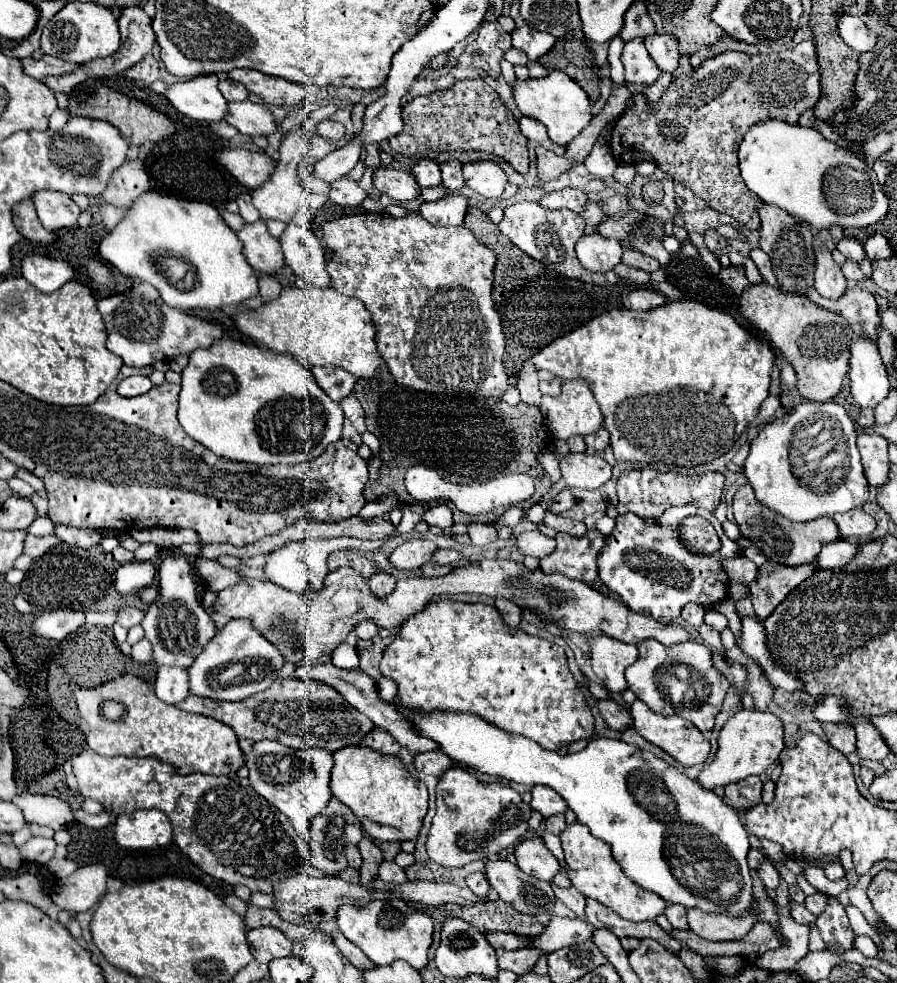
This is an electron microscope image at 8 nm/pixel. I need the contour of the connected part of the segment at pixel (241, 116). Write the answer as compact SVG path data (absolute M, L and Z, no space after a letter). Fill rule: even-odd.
M250 100L230 102L228 104L228 114L224 116L224 120L246 136L254 136L254 134L270 136L276 130L274 116L268 110L268 106L254 104Z

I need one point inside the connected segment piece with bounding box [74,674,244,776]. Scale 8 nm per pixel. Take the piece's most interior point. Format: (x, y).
(191, 743)

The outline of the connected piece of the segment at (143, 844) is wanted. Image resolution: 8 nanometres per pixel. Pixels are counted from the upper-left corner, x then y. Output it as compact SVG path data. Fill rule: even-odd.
M158 810L120 814L114 822L114 840L128 850L154 850L172 842L172 824Z

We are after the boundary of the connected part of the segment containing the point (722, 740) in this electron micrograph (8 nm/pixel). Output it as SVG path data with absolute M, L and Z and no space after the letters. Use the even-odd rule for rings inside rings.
M740 708L720 730L716 758L700 772L698 782L702 788L714 790L716 786L728 786L730 782L738 782L750 774L762 774L778 760L782 748L784 724L776 714L758 708Z

